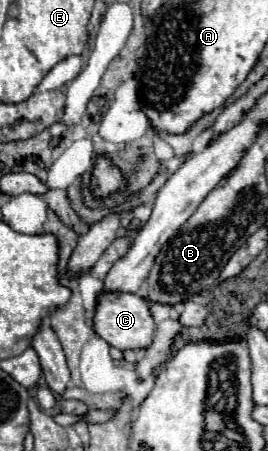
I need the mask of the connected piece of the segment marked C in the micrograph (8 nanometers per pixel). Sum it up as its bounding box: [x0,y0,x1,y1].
[92,292,156,350]

